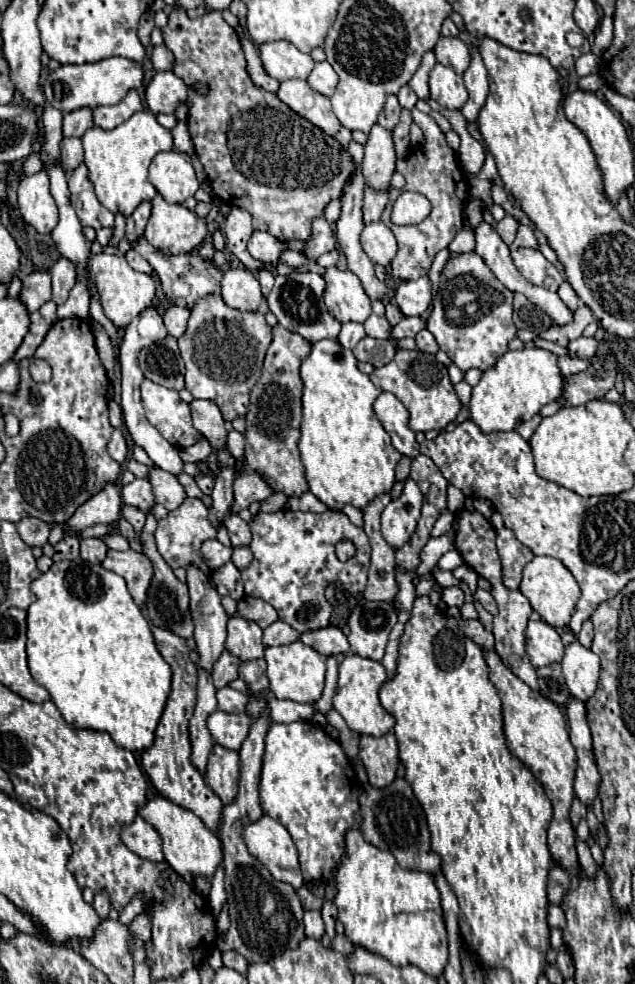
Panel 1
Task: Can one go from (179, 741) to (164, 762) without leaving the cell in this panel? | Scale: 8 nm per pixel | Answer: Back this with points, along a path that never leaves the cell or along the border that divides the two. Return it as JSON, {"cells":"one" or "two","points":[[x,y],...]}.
{"cells":"one","points":[[169,752]]}

